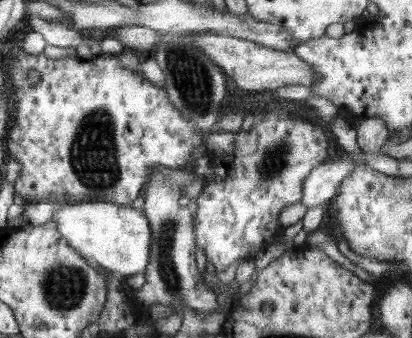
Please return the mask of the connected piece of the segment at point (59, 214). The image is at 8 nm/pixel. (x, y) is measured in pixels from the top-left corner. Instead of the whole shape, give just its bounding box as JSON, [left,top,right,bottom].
[52,202,154,277]

